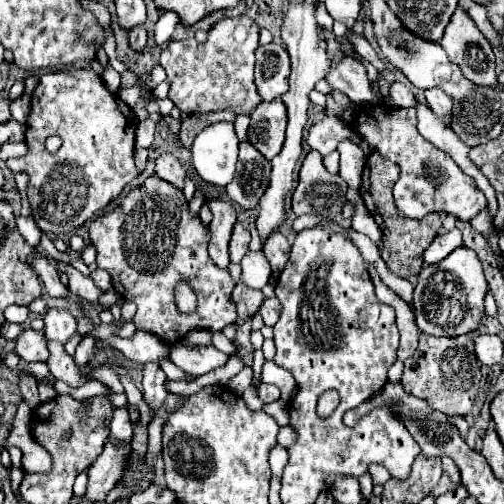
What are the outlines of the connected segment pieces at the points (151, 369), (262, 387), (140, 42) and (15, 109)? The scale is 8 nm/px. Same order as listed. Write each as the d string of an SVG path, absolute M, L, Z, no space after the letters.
M148 363L144 367L144 381L142 381L142 385L144 385L144 401L152 409L162 407L162 403L164 403L164 399L168 395L168 391L164 389L164 383L166 383L164 371L158 365Z
M260 383L260 385L258 385L258 397L260 397L264 403L278 401L278 399L280 399L280 389L278 389L276 385L266 385L266 383Z
M136 27L136 29L130 31L128 47L136 53L142 53L146 49L146 29L144 27Z
M22 95L22 97L14 99L10 105L10 111L18 123L26 123L26 115L30 113L30 95Z

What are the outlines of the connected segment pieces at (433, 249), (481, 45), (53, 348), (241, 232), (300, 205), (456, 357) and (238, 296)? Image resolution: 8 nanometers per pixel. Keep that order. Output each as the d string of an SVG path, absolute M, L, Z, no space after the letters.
M460 229L440 231L440 235L436 235L436 239L424 251L424 263L426 265L440 263L446 255L450 255L458 247L462 247L462 233L460 233Z
M458 9L440 39L448 59L462 69L462 75L482 86L501 86L496 83L494 53L488 39L478 31L476 23Z
M48 341L48 353L50 353L50 357L48 357L46 365L48 365L50 373L56 379L60 379L60 381L64 381L64 383L68 383L72 387L80 387L80 385L84 385L88 381L88 377L82 375L80 369L76 367L74 359L64 351L62 343Z
M236 223L230 237L230 247L228 247L232 263L240 263L240 259L248 253L248 243L250 243L250 231L244 229L240 223Z
M310 149L292 193L292 211L296 215L340 215L346 205L346 189L346 181L340 175L328 173L322 165L322 155Z
M420 335L418 349L410 359L404 361L402 387L406 393L426 399L430 407L442 411L444 415L466 415L474 405L480 383L480 365L474 359L472 341L466 335L454 339L434 339L430 335Z
M238 283L234 287L232 299L234 299L236 309L238 309L236 325L242 325L246 319L250 319L254 313L258 313L258 309L264 301L264 295L262 295L262 291L254 291L254 289L244 287L244 283Z

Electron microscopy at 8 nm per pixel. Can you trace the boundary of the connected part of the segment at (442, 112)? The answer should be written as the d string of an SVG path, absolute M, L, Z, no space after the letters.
M438 89L424 91L424 97L426 97L430 109L432 109L440 119L444 119L446 123L450 123L450 107L452 107L452 99L450 99L444 91L438 91Z

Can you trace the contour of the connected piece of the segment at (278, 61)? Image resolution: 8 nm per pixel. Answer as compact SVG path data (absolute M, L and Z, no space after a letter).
M270 43L256 49L254 83L262 101L274 101L282 93L286 93L288 75L290 75L290 59L284 47Z

